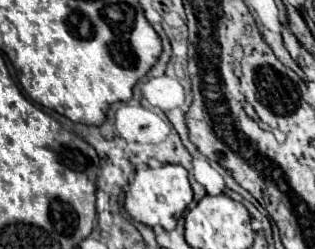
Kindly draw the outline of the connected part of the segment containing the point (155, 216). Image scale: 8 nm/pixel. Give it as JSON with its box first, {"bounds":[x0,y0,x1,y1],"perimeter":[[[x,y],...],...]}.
{"bounds":[124,165,192,229],"perimeter":[[[162,165],[158,169],[140,169],[136,171],[134,181],[130,183],[126,197],[124,197],[124,209],[126,213],[148,227],[164,227],[164,229],[174,229],[176,221],[182,217],[186,207],[192,201],[192,187],[188,181],[188,171],[180,165]]]}

